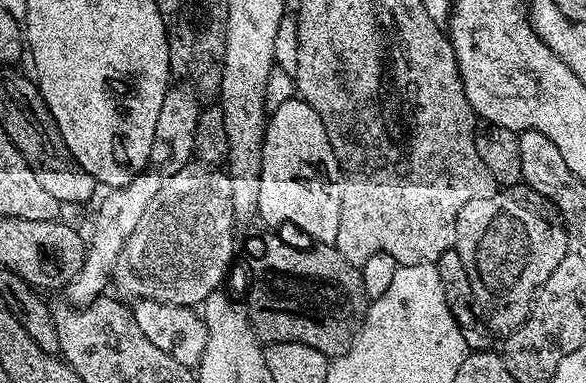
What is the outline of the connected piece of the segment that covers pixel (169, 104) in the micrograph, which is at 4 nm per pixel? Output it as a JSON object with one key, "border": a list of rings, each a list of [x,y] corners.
{"border":[[[183,86],[170,87],[165,96],[165,100],[162,101],[161,113],[157,118],[157,127],[154,136],[153,148],[150,152],[150,165],[152,167],[157,166],[162,168],[160,173],[154,168],[148,169],[140,173],[129,185],[114,187],[107,192],[107,196],[102,200],[97,214],[95,216],[95,228],[93,234],[87,244],[86,259],[83,262],[82,270],[69,282],[63,289],[63,296],[70,301],[68,302],[73,306],[84,306],[91,302],[95,302],[100,297],[111,283],[111,276],[113,268],[117,264],[117,256],[123,250],[125,244],[129,240],[129,236],[135,234],[137,226],[141,222],[142,217],[149,208],[149,204],[153,202],[155,198],[159,197],[160,188],[163,184],[164,175],[173,174],[185,167],[190,163],[193,150],[193,135],[196,131],[197,120],[201,113],[201,106],[198,106],[198,97],[186,87]]]}

